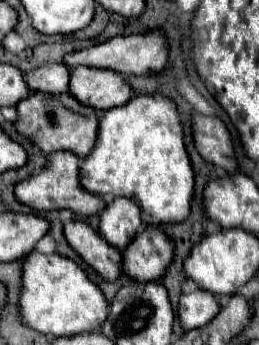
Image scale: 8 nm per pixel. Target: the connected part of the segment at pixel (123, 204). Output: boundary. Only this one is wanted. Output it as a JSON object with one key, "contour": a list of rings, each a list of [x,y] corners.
{"contour":[[[117,197],[105,205],[99,217],[99,235],[115,249],[123,251],[141,229],[139,207],[125,197]]]}

